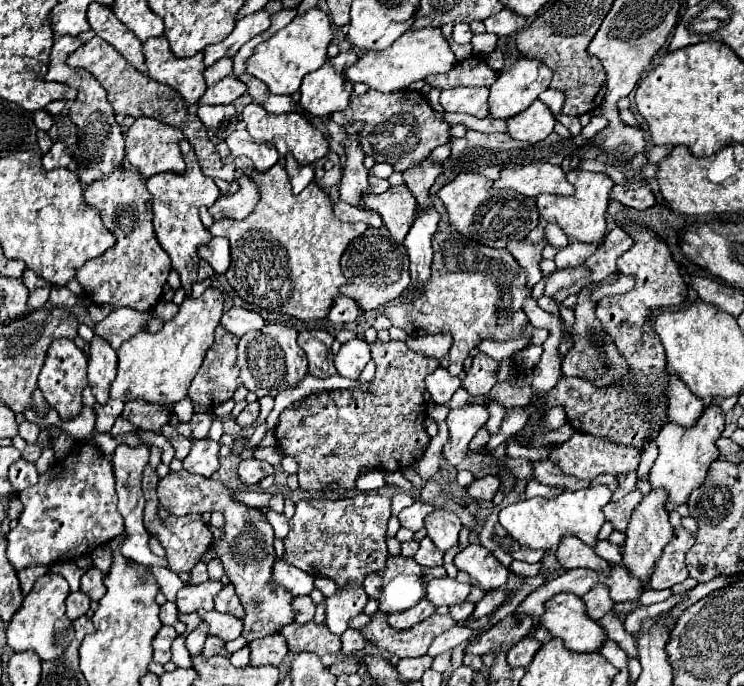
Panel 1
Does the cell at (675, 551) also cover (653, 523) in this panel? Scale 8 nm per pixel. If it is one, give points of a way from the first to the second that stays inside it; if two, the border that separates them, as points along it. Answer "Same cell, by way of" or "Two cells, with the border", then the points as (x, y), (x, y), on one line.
Two cells, with the border (649, 585), (651, 575), (655, 572), (657, 561), (661, 560), (661, 555), (663, 554), (665, 547), (673, 538), (674, 529)

